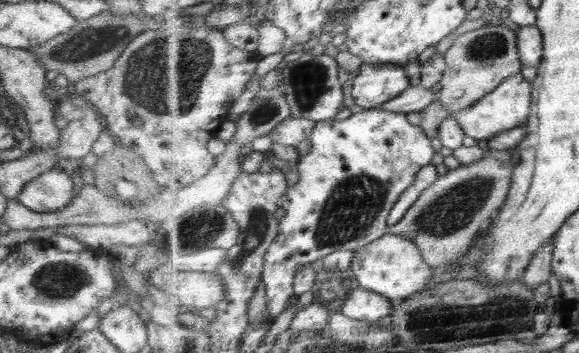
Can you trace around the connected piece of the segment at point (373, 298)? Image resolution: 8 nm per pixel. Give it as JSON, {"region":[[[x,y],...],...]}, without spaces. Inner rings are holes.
{"region":[[[359,287],[347,295],[341,313],[357,321],[378,322],[388,319],[392,313],[393,303],[378,292]]]}

